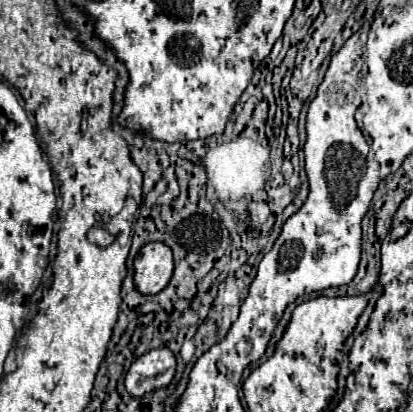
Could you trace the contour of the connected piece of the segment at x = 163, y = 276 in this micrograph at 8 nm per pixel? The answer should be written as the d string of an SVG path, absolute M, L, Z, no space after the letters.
M149 242L139 250L133 268L135 288L145 296L153 296L161 292L173 276L173 254L165 244Z

